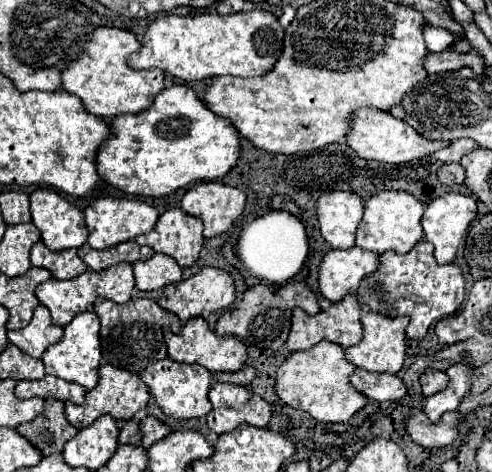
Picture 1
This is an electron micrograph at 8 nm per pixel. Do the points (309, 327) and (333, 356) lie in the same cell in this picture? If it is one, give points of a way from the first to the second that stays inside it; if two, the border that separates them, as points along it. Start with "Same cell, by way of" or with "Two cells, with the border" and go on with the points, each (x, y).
Two cells, with the border (287, 354), (308, 350), (309, 348), (315, 346), (315, 344), (318, 344), (322, 341), (329, 341), (338, 344), (340, 347), (343, 347), (344, 349)

